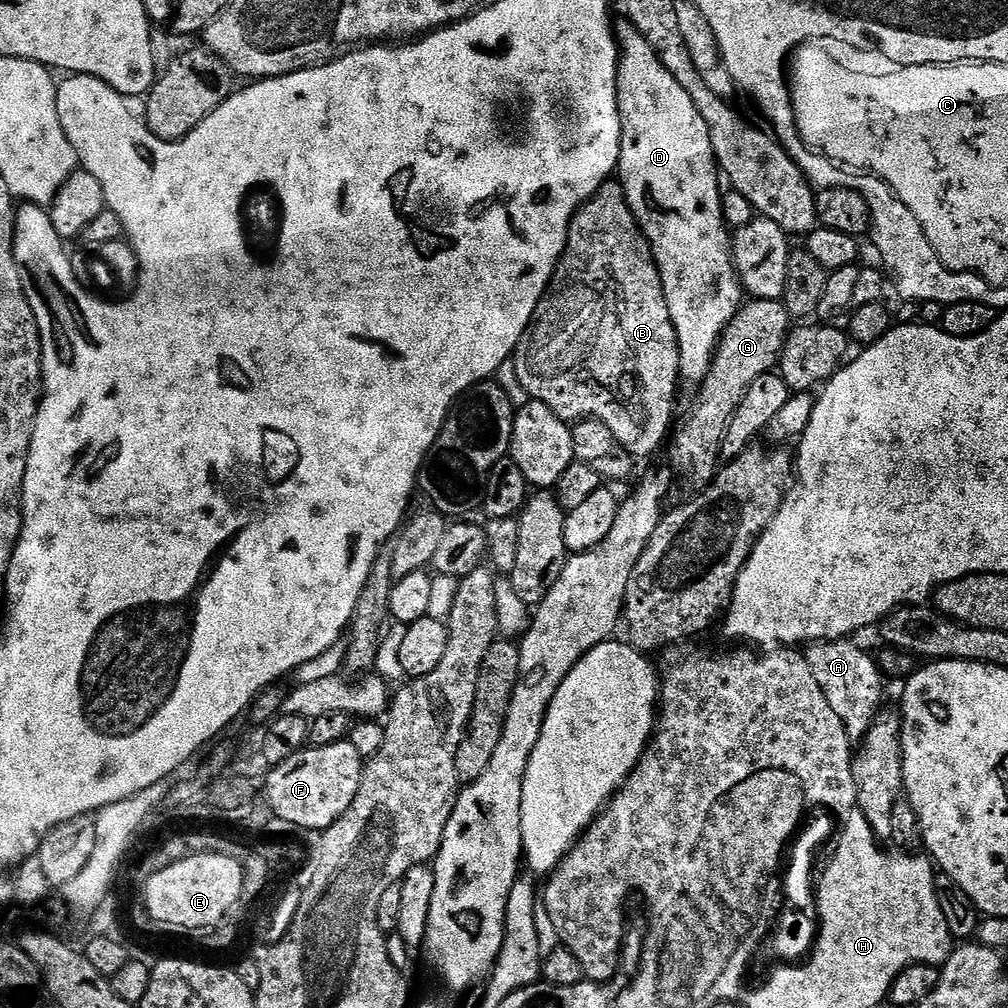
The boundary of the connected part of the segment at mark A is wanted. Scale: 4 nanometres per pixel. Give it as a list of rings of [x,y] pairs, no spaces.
[[[848,638],[821,641],[809,645],[804,653],[827,702],[846,726],[847,736],[854,742],[860,742],[881,709],[882,676],[877,664],[854,643],[856,642]]]

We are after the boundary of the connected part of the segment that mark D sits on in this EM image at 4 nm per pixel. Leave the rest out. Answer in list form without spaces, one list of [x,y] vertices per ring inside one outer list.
[[[629,22],[617,23],[614,31],[620,50],[620,61],[618,62],[618,74],[616,75],[616,89],[618,90],[618,110],[622,122],[622,138],[620,139],[620,166],[618,169],[618,182],[624,188],[628,199],[630,210],[636,215],[636,223],[640,225],[640,231],[644,233],[648,243],[652,245],[652,257],[658,266],[658,274],[662,280],[662,290],[666,294],[666,306],[670,310],[670,322],[674,322],[676,341],[679,344],[679,370],[683,381],[699,384],[708,373],[712,364],[712,356],[716,345],[720,343],[720,335],[726,330],[726,326],[733,320],[742,307],[742,285],[740,277],[736,275],[736,263],[732,261],[732,236],[727,224],[724,223],[724,202],[722,199],[722,173],[716,163],[714,146],[710,142],[710,130],[698,114],[698,106],[690,99],[690,94],[682,86],[678,86],[678,78],[666,70],[646,37]]]

